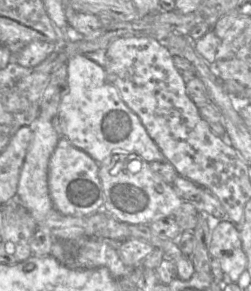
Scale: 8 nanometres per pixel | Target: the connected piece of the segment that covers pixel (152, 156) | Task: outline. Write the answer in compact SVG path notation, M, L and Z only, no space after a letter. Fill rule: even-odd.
M84 55L71 57L67 64L67 90L60 100L57 117L60 136L87 153L98 164L113 154L134 153L150 163L166 161L148 135L139 117L124 103L116 86L108 81L103 67Z

